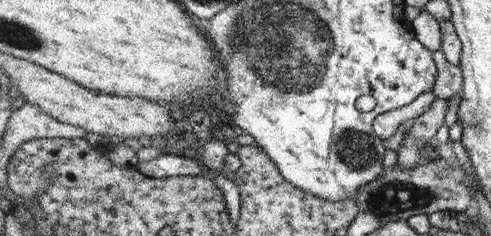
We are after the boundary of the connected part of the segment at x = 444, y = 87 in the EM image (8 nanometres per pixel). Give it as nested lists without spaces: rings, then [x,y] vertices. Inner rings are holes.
[[[443,51],[433,52],[434,62],[438,68],[438,77],[432,87],[436,98],[448,99],[462,90],[462,69],[459,65],[449,63]]]

